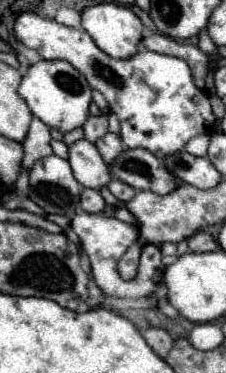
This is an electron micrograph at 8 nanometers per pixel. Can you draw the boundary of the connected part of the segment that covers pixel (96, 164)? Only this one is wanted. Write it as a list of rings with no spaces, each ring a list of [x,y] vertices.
[[[80,139],[68,147],[68,163],[74,171],[74,177],[80,185],[90,189],[100,189],[102,185],[108,185],[110,171],[108,165],[102,161],[98,149],[86,141]]]

